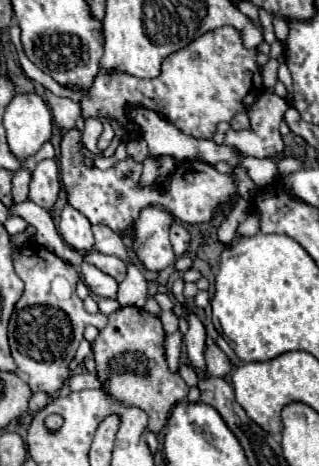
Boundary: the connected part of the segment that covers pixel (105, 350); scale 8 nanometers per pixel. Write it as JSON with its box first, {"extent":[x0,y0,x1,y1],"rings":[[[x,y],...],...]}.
{"extent":[91,306,189,436],"rings":[[[127,306],[109,316],[107,328],[101,330],[99,338],[91,344],[101,388],[121,406],[141,408],[149,416],[149,430],[155,436],[163,430],[171,408],[183,402],[189,394],[189,386],[183,378],[167,368],[163,340],[165,332],[157,316],[145,312],[143,308]]]}

